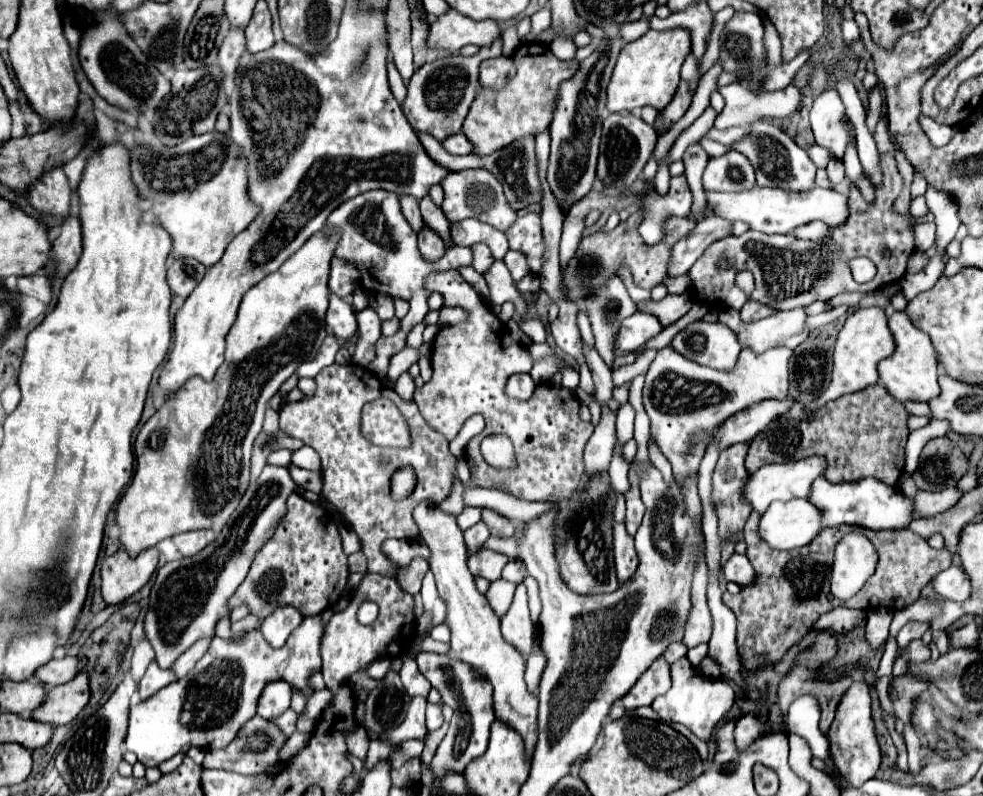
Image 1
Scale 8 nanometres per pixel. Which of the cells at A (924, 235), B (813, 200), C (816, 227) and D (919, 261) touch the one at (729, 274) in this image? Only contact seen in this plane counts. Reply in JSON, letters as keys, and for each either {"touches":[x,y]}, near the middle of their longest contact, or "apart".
{"A":{"touches":[914,236]},"B":{"touches":[769,234]},"C":{"touches":[812,240]},"D":{"touches":[908,259]}}

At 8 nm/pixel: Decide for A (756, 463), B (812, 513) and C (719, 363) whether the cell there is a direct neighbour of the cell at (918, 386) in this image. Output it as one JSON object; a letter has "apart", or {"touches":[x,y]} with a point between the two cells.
{"A":{"touches":[890,393]},"B":"apart","C":"apart"}

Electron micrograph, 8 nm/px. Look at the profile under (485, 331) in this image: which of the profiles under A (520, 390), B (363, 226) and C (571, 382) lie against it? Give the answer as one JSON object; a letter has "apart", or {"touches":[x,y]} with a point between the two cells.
{"A":{"touches":[515,398]},"B":{"touches":[432,273]},"C":{"touches":[567,388]}}

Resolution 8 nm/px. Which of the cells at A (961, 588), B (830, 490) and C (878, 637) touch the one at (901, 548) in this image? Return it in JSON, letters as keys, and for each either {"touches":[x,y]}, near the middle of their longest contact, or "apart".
{"A":{"touches":[940,572]},"B":{"touches":[883,529]},"C":{"touches":[881,606]}}

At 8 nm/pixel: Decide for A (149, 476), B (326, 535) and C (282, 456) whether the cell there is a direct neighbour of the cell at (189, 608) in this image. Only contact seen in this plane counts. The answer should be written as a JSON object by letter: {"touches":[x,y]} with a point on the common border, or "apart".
{"A":{"touches":[234,509]},"B":{"touches":[260,549]},"C":{"touches":[277,465]}}

